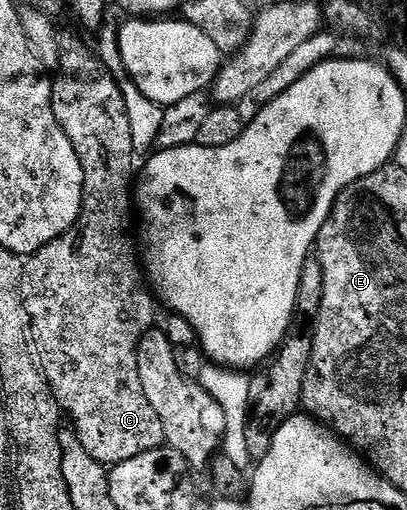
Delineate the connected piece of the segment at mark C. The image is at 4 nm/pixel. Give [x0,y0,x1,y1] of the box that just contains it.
[21,34,165,465]

